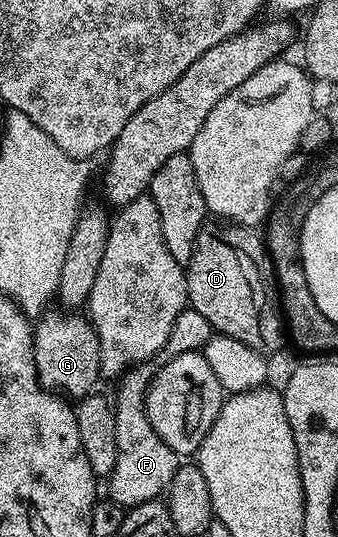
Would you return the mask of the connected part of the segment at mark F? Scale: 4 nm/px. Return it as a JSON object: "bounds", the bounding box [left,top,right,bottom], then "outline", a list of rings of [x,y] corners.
{"bounds":[106,307,214,507],"outline":[[[186,307],[174,319],[174,327],[170,331],[170,339],[162,343],[162,347],[151,357],[150,360],[134,365],[127,373],[119,378],[120,386],[114,396],[114,435],[118,442],[118,459],[114,462],[114,471],[106,479],[108,485],[107,496],[119,505],[131,507],[141,505],[147,501],[155,501],[167,490],[168,485],[174,479],[174,471],[178,464],[178,454],[150,427],[150,419],[146,415],[146,403],[144,392],[152,377],[174,359],[174,355],[182,355],[186,351],[203,350],[207,341],[212,338],[214,330],[210,323],[206,323],[203,315],[198,315],[191,307]]]}

